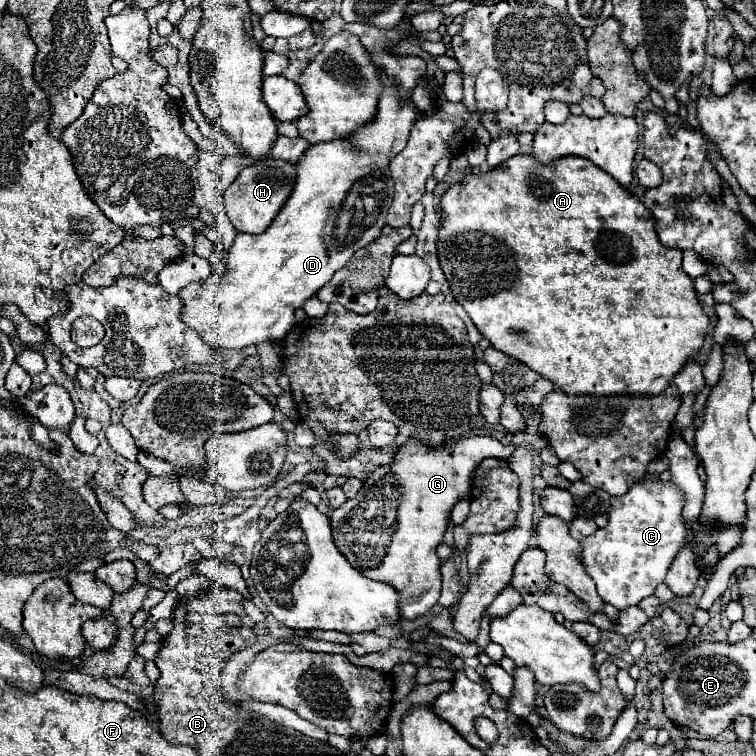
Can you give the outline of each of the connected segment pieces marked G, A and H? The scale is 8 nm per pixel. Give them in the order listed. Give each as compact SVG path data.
M517 433L513 439L515 439L513 443L505 445L495 437L481 435L481 437L459 439L453 445L441 445L441 447L433 447L423 441L409 439L401 447L397 447L395 457L389 465L377 467L363 481L363 487L359 489L359 493L353 499L347 499L339 509L333 511L331 529L333 529L333 541L337 549L365 577L381 583L389 583L397 589L401 597L401 617L415 619L419 615L425 615L437 603L441 593L441 571L439 571L441 561L437 557L437 547L443 543L443 533L447 531L451 511L461 499L469 499L477 465L487 457L509 459L513 451L523 441L527 441L527 435Z
M517 155L509 161L503 161L501 165L497 165L497 169L489 169L485 173L467 173L455 187L455 183L443 193L441 197L441 225L439 225L439 235L437 235L437 255L439 255L439 263L441 263L441 269L449 281L449 287L451 287L451 293L455 297L455 301L469 313L469 317L473 319L473 323L477 325L479 333L483 337L487 337L491 341L491 345L497 349L497 351L503 351L503 353L509 353L509 357L517 357L521 363L529 365L529 369L533 369L535 373L539 373L541 377L553 381L559 389L563 389L567 395L611 395L611 393L641 393L641 395L657 395L661 393L675 377L675 373L685 365L687 359L693 359L697 355L697 351L703 347L703 339L705 339L705 333L707 333L707 327L709 327L709 317L705 315L699 299L697 299L697 293L693 289L693 279L681 269L681 259L683 259L683 253L679 249L665 249L659 241L657 241L657 233L655 233L655 221L653 221L653 215L649 213L649 209L645 209L645 205L635 197L631 195L629 191L625 191L621 185L617 185L617 181L613 181L613 177L609 177L603 169L597 169L597 165L593 165L591 161L585 161L583 157L561 157L561 161L553 161L553 165L541 165L539 161L533 161L531 155Z
M261 159L251 167L245 167L239 177L231 183L225 193L225 209L239 233L263 233L269 223L275 219L277 211L283 207L287 197L291 195L295 181L295 165L277 159Z

